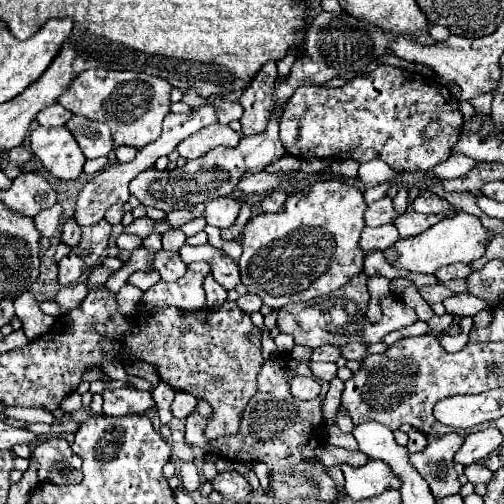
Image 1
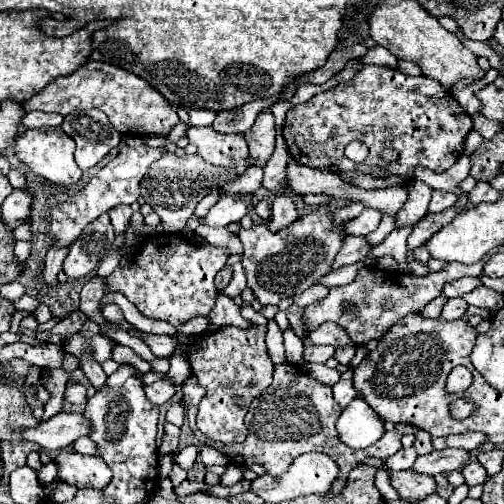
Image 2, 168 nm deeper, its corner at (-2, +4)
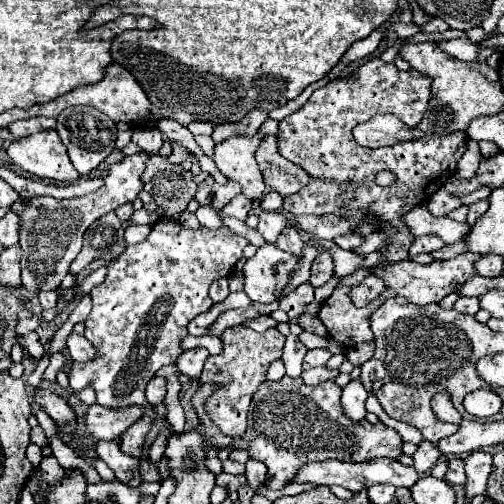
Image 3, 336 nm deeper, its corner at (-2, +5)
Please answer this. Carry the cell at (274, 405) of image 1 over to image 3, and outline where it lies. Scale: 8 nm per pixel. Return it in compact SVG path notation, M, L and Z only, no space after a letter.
M283 376L277 382L265 380L257 394L253 396L253 402L249 406L249 428L243 438L234 440L229 436L223 436L217 426L209 420L204 405L205 398L213 392L213 384L201 384L199 390L193 394L193 410L197 414L199 422L203 424L205 438L225 448L233 444L237 450L247 450L251 460L259 460L267 466L267 480L265 486L271 490L283 488L289 478L297 472L297 466L307 460L349 460L349 462L365 462L374 458L399 458L401 456L401 436L387 428L385 424L369 424L365 426L351 426L349 420L341 414L341 394L339 386L335 382L323 382L321 386L307 386L301 378Z

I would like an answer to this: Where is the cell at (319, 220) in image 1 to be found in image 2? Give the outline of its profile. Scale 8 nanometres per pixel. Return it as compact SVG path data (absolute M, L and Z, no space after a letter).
M317 207L279 233L271 233L267 221L257 221L251 229L241 227L237 231L237 237L245 247L241 263L247 273L247 287L261 305L277 305L283 297L303 293L313 287L319 277L331 271L331 263L345 239L343 225L333 227L331 219L333 207Z

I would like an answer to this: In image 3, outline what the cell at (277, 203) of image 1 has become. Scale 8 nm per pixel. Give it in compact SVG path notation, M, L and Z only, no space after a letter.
M293 224L285 226L285 228L281 230L275 246L279 246L281 250L287 250L287 252L293 252L293 254L301 254L303 240L301 240L301 236L299 236L299 230L297 230Z

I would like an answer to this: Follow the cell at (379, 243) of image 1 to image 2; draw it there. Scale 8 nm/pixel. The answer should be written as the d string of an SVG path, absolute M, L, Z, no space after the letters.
M347 237L341 251L337 253L337 259L333 261L333 269L361 261L369 251L371 251L371 247L367 245L365 237Z

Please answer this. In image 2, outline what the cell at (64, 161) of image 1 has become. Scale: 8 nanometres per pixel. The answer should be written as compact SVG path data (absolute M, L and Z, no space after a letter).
M51 127L29 129L15 143L15 155L19 157L19 161L23 161L35 175L55 185L75 185L79 181L81 169L77 167L73 159L73 151L75 151L73 139L69 139L69 135L65 135L59 127L57 129L55 127L53 129Z

